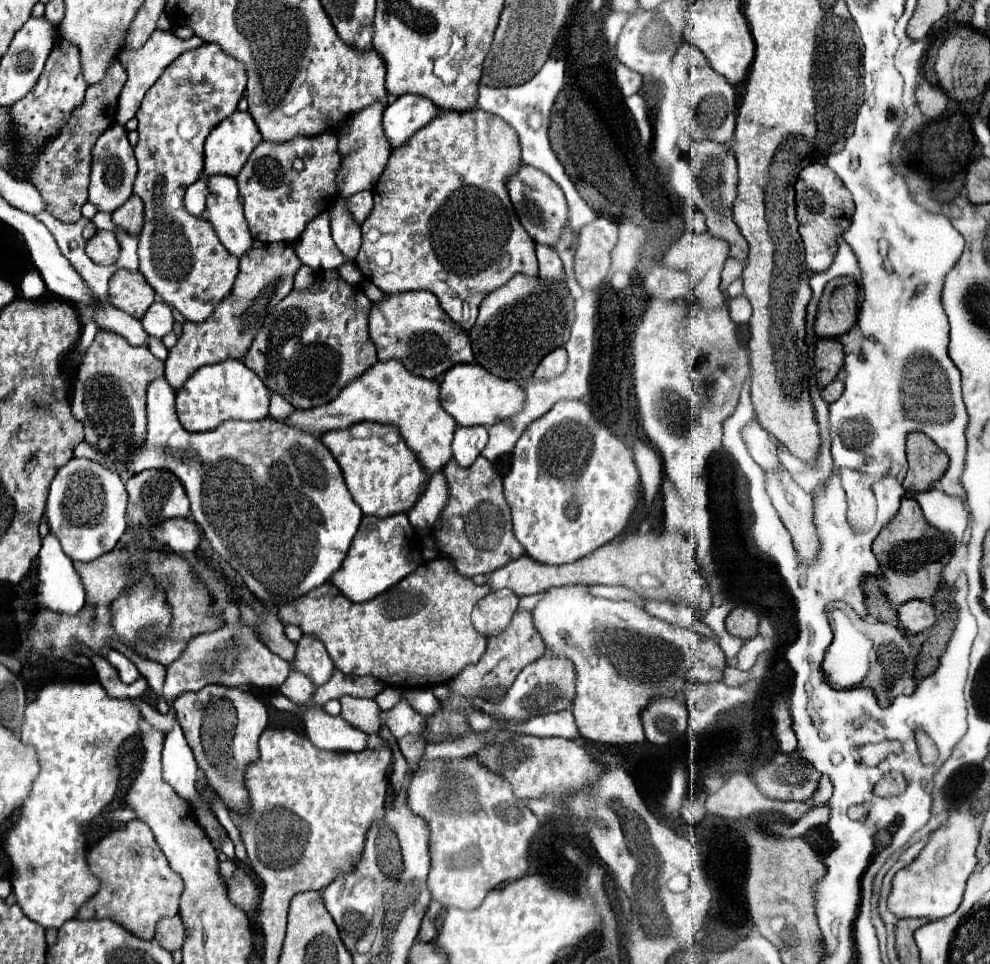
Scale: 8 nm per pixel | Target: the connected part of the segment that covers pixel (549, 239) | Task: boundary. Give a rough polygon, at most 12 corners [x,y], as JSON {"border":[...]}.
{"border":[[526,164],[506,180],[534,242],[554,246],[568,222],[562,190]]}

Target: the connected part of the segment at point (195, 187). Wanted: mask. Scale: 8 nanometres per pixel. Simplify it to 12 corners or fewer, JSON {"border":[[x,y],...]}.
{"border":[[206,178],[188,186],[184,206],[192,216],[206,208]]}

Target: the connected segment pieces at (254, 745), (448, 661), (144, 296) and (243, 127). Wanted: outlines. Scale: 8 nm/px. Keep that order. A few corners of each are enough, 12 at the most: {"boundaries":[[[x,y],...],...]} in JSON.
{"boundaries":[[[210,684],[172,708],[212,792],[246,816],[266,706]],[[446,558],[374,600],[278,604],[342,674],[432,688],[480,660],[490,592]],[[118,270],[108,302],[142,318],[154,290],[140,272]],[[248,112],[206,138],[204,174],[238,176],[262,136]]]}

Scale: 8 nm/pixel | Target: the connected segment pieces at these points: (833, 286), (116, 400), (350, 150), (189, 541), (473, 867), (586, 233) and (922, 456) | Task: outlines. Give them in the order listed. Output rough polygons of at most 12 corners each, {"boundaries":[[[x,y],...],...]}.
{"boundaries":[[[852,278],[826,284],[818,338],[840,338],[858,314]],[[100,330],[72,382],[84,440],[122,460],[146,438],[164,362]],[[382,102],[360,110],[338,142],[338,190],[372,190],[390,158]],[[192,518],[164,520],[150,528],[158,546],[190,556],[200,544]],[[476,756],[412,770],[428,890],[472,910],[526,874],[538,818]],[[596,218],[576,234],[574,274],[598,288],[618,226]],[[908,434],[904,488],[930,490],[948,456],[926,434]]]}

